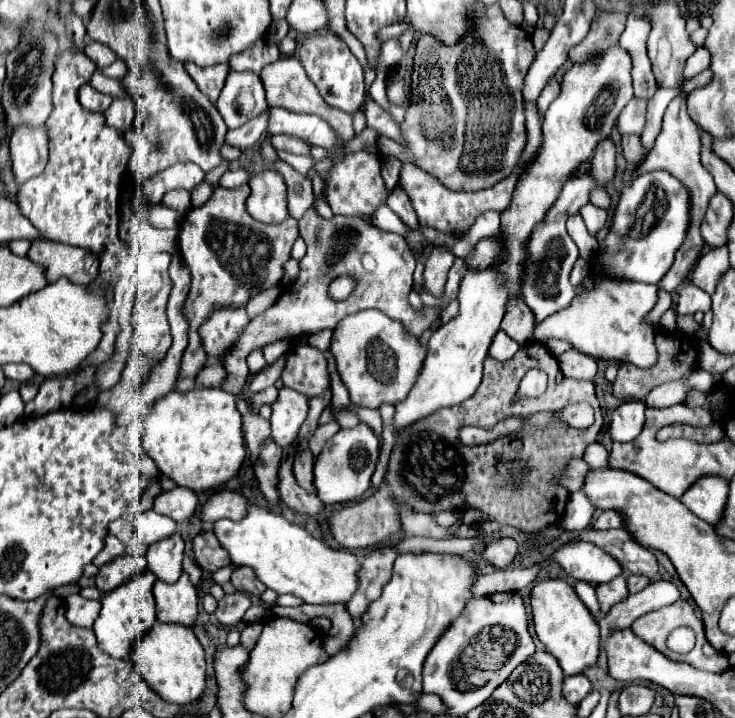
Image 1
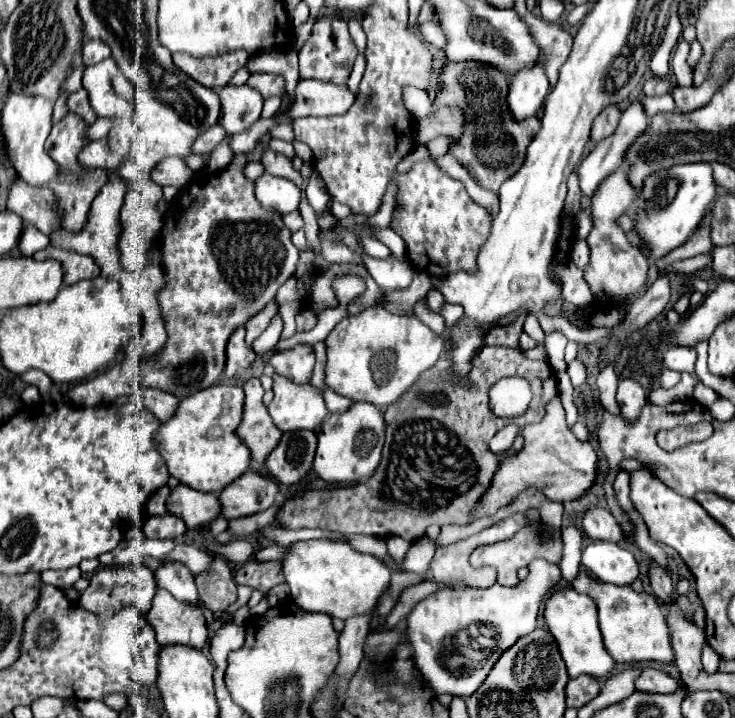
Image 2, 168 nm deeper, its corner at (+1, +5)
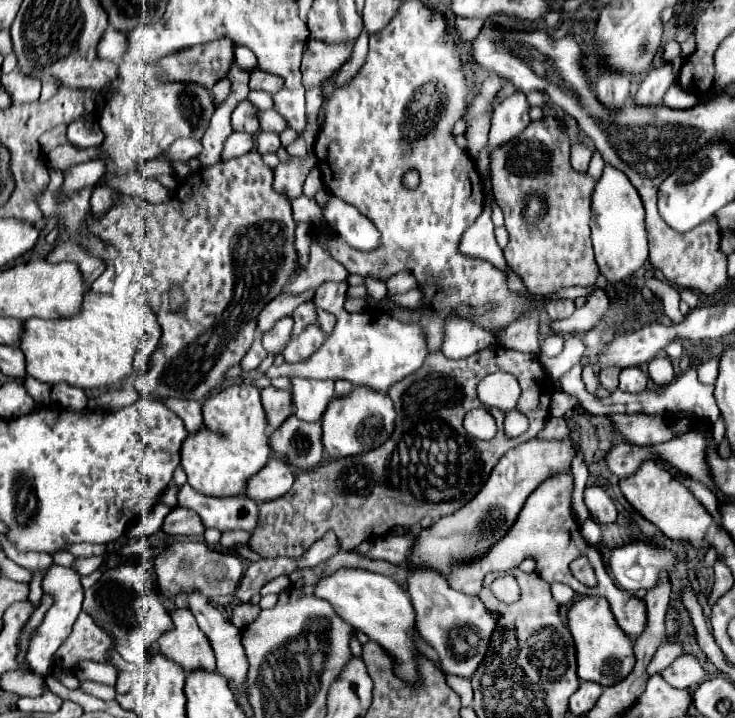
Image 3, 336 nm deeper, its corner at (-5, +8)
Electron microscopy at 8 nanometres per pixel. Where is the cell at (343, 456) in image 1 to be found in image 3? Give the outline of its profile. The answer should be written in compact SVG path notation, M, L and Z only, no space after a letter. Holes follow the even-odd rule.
M354 388L346 398L334 398L322 416L322 444L328 458L356 456L382 446L394 432L396 412L388 394L370 388Z

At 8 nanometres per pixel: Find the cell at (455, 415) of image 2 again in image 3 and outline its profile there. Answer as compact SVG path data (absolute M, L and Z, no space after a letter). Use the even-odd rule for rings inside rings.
M490 346L464 360L450 360L442 352L430 354L418 372L394 384L388 392L398 414L390 440L376 450L298 474L284 496L260 504L260 522L248 542L250 548L262 558L296 558L328 530L334 530L342 548L352 550L360 542L378 538L396 526L410 528L424 516L438 520L454 514L480 492L506 450L534 438L544 428L554 392L552 382L546 380L548 372L538 356L502 346ZM498 370L518 378L522 398L516 408L528 416L530 428L526 434L508 440L502 432L504 412L488 408L496 418L498 434L492 440L476 440L466 434L462 418L468 410L482 406L476 396L476 386L484 376Z

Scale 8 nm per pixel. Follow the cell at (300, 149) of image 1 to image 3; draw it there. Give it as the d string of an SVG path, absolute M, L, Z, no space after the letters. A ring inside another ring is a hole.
M274 110L258 112L258 118L260 118L260 126L262 126L262 130L274 132L274 134L282 134L282 132L288 128L286 120L282 120L282 116L278 116L278 112L274 112Z

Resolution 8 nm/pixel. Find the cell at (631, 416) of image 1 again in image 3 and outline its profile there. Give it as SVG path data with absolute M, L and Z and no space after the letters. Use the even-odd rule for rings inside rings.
M624 368L620 372L620 390L622 392L632 392L632 394L638 394L638 392L644 392L646 390L646 384L648 384L648 374L644 374L640 368Z

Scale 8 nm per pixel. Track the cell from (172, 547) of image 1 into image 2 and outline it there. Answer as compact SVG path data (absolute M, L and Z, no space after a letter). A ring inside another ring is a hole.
M166 563L156 571L158 587L170 591L176 599L188 605L200 605L200 597L194 585L194 575L180 563Z

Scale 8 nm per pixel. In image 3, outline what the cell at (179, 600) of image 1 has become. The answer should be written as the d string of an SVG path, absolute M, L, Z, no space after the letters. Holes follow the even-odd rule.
M174 608L170 618L174 620L174 628L158 638L162 654L178 662L184 670L214 670L214 650L210 648L206 634L198 628L192 612L188 608Z

